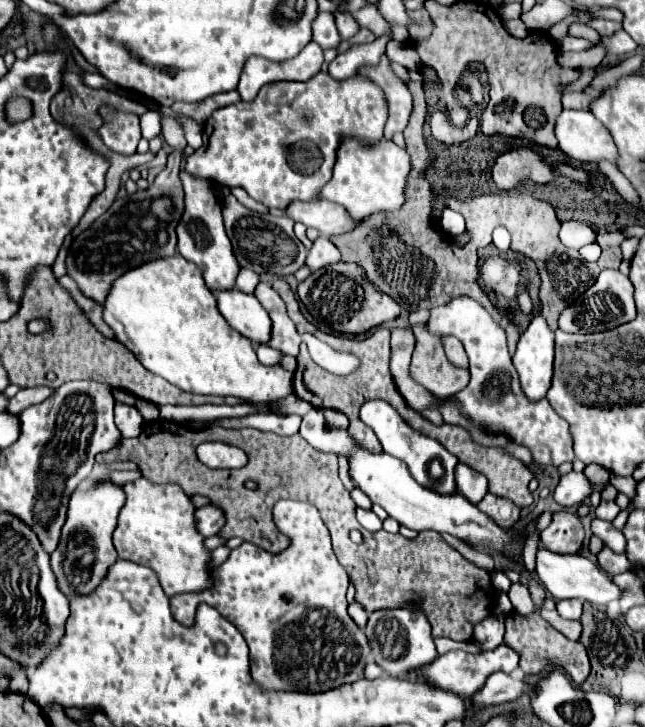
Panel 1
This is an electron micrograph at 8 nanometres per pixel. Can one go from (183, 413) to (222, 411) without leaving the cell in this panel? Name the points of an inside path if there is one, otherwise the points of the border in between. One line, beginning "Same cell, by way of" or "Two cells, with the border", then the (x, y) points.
Same cell, by way of (203, 412)

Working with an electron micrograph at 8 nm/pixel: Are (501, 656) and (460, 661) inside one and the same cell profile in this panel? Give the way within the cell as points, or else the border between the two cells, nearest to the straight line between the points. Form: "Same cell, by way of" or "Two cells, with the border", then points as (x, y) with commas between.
Same cell, by way of (493, 663)

